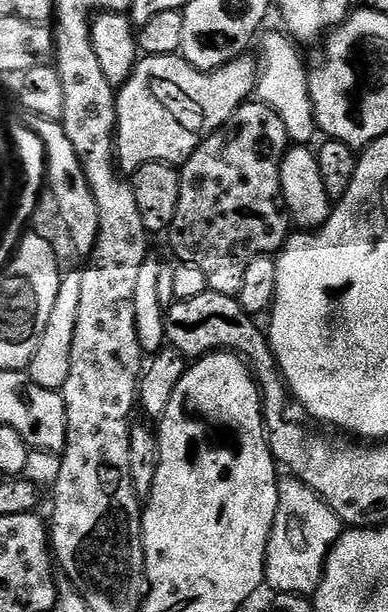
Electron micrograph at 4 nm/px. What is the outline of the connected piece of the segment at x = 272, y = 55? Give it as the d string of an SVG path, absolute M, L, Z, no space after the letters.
M266 33L258 41L260 78L256 81L255 100L270 107L270 111L274 111L278 119L282 119L288 132L288 140L293 146L307 146L308 140L314 135L317 136L318 133L308 86L309 66L307 64L304 66L304 61L300 58L300 53L290 38L283 37L280 33Z

